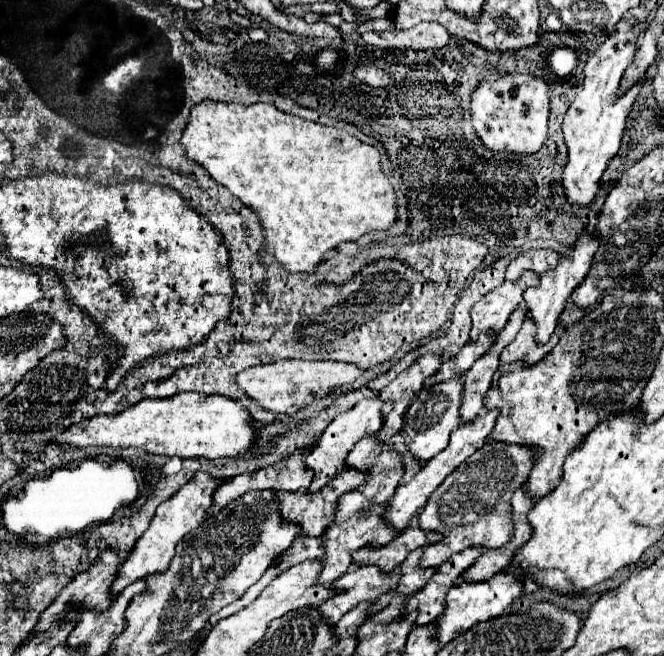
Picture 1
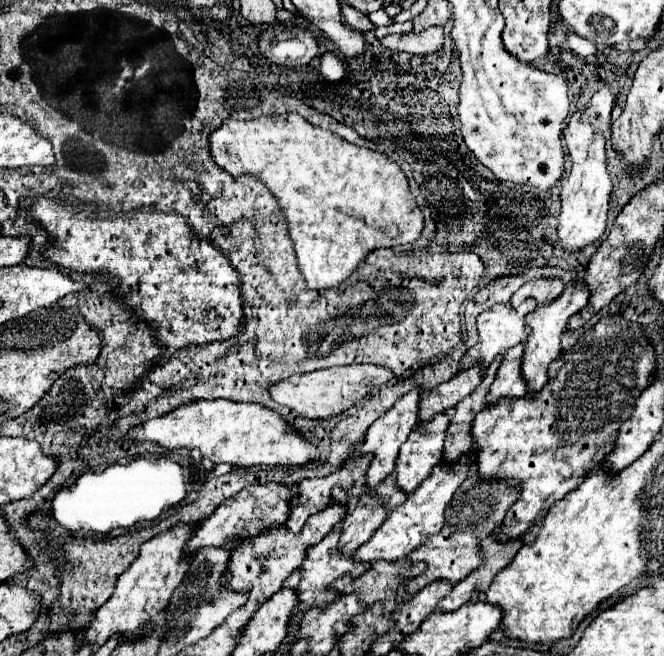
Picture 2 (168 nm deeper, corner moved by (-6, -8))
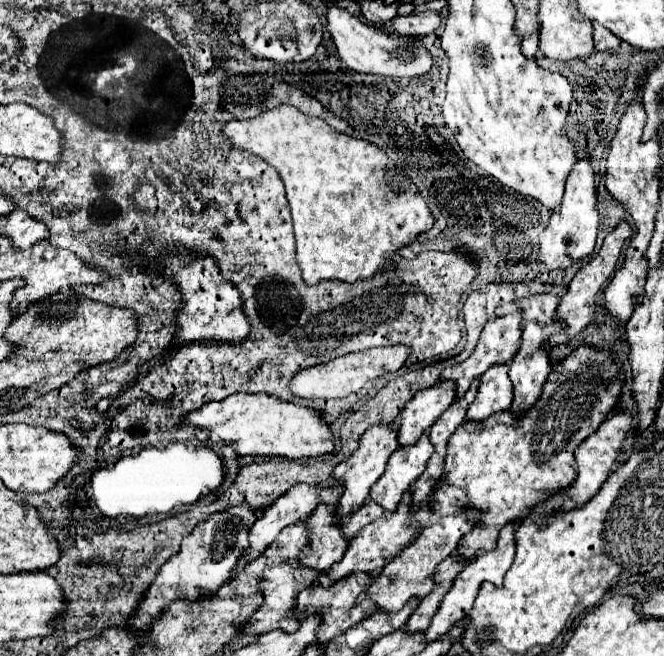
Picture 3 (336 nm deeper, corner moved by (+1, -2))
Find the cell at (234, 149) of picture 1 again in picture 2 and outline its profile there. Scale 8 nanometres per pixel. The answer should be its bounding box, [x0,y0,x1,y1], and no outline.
[211,114,425,288]

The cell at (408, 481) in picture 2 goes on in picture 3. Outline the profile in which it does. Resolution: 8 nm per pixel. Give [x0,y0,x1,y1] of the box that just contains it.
[370,434,432,510]

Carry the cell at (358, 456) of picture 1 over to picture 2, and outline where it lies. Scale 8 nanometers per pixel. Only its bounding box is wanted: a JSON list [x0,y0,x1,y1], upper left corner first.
[331,484,385,556]

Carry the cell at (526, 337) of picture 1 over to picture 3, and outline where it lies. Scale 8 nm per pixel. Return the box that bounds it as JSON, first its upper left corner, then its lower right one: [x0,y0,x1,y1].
[466,364,512,420]

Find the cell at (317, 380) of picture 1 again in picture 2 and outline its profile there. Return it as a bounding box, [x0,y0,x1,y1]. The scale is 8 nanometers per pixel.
[271,364,395,418]

